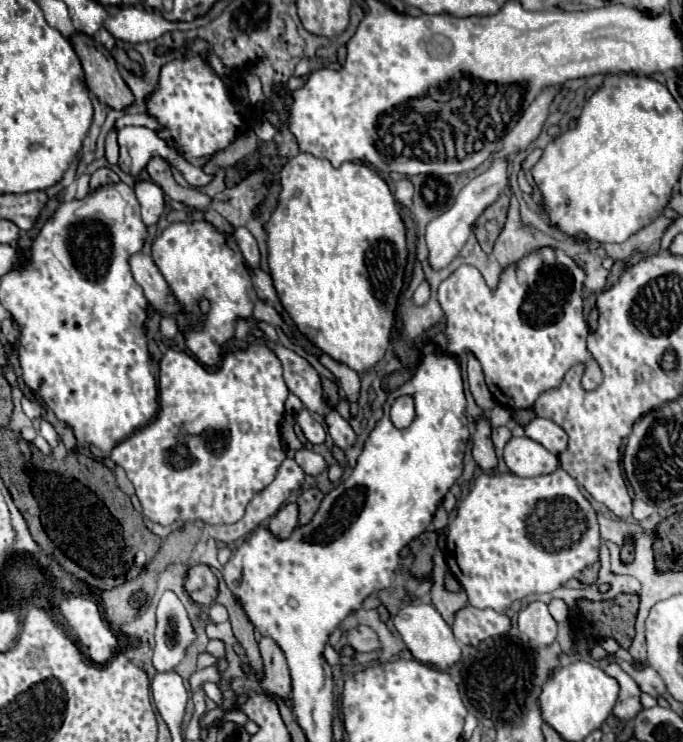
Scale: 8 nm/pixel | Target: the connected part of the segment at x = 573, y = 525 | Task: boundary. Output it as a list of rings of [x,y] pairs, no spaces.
[[[556,469],[552,475],[532,479],[522,479],[510,473],[482,473],[474,481],[468,497],[460,501],[456,519],[448,524],[446,563],[452,575],[468,593],[470,605],[478,609],[492,607],[496,611],[506,611],[516,599],[522,599],[530,593],[550,593],[566,585],[572,577],[580,575],[586,565],[598,559],[598,547],[600,533],[596,511],[580,493],[576,481],[564,469]]]

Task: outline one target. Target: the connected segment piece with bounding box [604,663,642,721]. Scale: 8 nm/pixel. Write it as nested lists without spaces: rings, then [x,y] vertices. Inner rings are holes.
[[[612,663],[604,669],[610,677],[614,677],[618,683],[620,683],[620,695],[618,695],[618,701],[614,705],[614,717],[618,721],[630,721],[636,717],[636,713],[642,709],[642,703],[640,703],[640,687],[636,685],[636,681],[622,671],[620,665]]]

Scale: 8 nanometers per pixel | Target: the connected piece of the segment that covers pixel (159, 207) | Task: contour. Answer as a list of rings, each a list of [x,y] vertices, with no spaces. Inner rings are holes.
[[[138,179],[134,183],[134,193],[136,193],[138,203],[142,207],[142,221],[146,225],[158,223],[158,219],[164,211],[164,191],[156,183]]]

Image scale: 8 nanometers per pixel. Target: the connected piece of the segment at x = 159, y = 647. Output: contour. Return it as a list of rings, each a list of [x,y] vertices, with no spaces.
[[[166,591],[156,611],[156,647],[152,663],[156,671],[172,671],[186,655],[186,649],[194,643],[196,631],[188,619],[182,601],[174,591]]]

